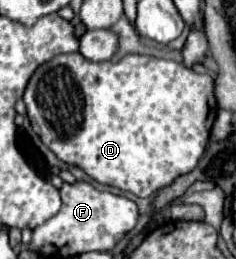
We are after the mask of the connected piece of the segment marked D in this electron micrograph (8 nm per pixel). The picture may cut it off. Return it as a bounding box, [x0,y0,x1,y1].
[24,53,218,197]

